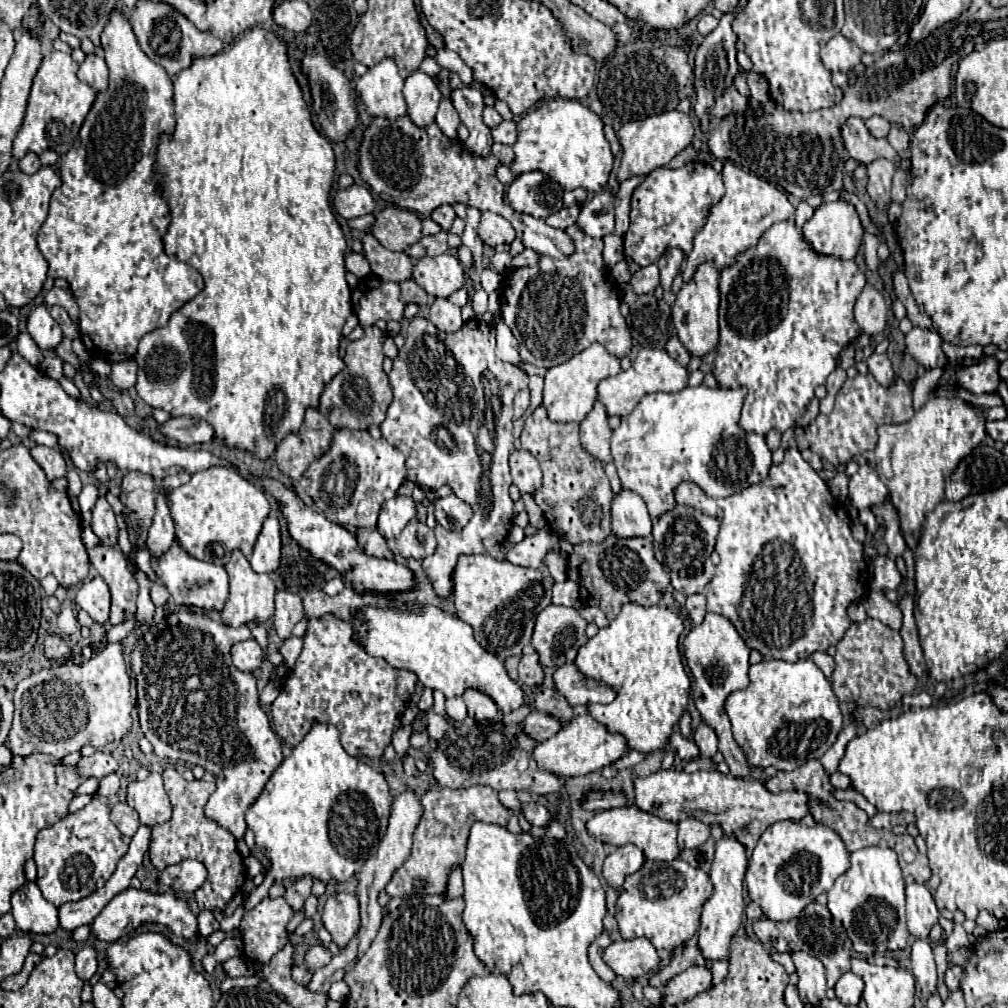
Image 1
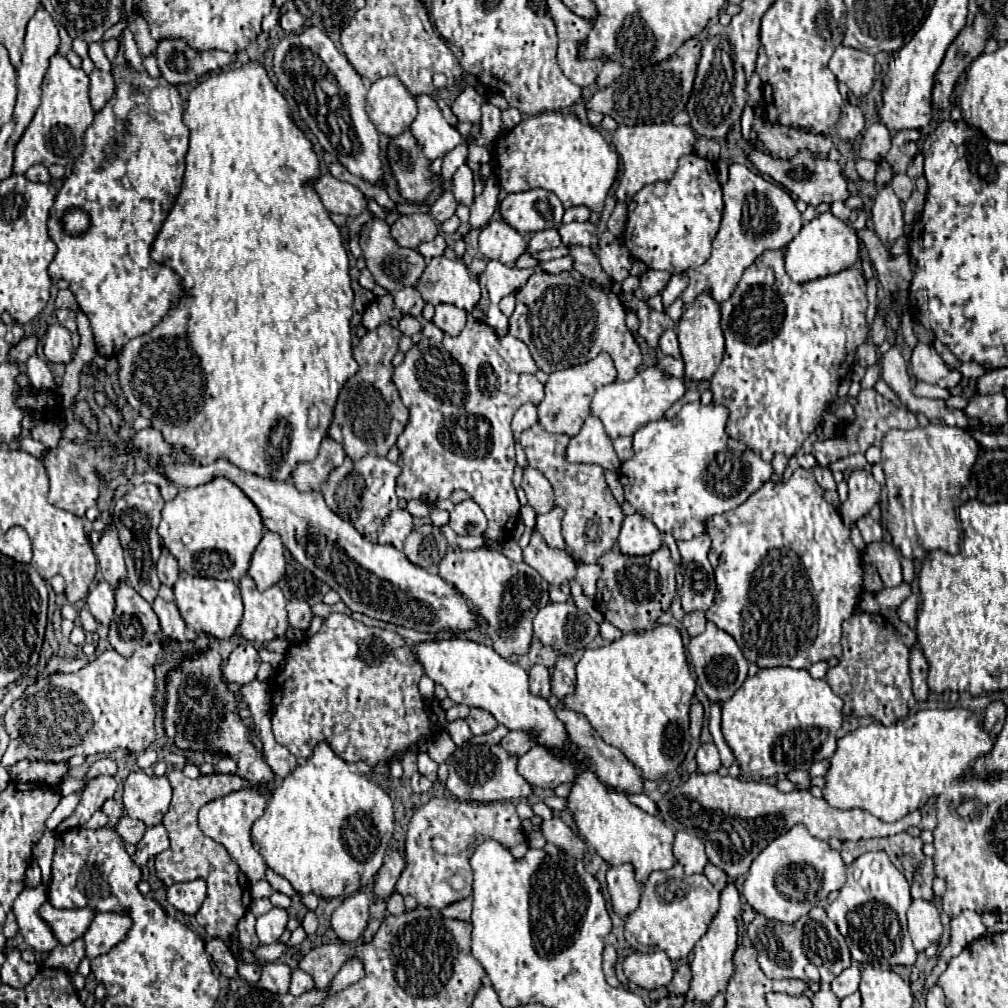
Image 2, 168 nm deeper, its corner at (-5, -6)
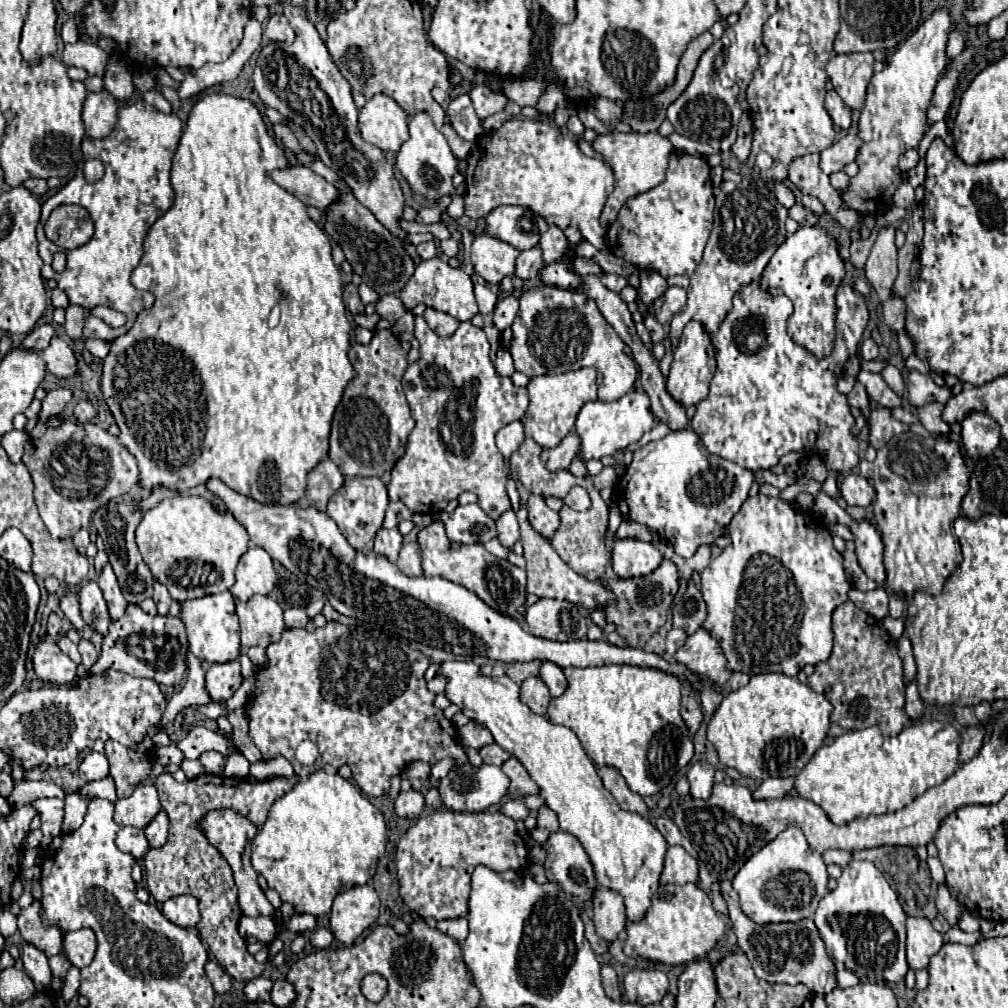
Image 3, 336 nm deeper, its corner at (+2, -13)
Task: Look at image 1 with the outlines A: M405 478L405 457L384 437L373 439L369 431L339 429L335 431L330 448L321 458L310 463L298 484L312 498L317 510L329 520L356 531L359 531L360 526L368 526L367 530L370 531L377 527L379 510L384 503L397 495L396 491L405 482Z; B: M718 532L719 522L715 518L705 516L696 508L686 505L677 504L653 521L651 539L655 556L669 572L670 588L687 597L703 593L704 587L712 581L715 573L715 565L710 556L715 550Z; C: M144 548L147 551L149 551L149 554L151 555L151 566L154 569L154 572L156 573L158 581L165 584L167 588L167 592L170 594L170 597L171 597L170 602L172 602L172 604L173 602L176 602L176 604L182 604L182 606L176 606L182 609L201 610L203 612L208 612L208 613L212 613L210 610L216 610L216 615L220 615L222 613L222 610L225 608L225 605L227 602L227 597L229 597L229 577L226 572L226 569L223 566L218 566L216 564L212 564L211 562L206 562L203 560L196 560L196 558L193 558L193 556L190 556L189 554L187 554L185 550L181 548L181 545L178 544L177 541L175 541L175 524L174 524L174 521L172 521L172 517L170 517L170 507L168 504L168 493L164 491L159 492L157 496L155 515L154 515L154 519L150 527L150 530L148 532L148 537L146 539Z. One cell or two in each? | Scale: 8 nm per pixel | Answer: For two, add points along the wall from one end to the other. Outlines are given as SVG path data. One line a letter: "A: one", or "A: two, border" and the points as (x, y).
A: one
B: one
C: two, border (174, 540), (161, 556), (151, 558)

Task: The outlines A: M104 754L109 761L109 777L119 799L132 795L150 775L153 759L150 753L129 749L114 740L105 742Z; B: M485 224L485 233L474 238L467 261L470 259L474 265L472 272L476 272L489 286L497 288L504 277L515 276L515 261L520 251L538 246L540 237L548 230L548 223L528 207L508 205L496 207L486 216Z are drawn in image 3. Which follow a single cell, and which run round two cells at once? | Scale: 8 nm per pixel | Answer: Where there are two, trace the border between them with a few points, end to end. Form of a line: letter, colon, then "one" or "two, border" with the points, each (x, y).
A: one
B: two, border (484, 233), (511, 244), (519, 251)

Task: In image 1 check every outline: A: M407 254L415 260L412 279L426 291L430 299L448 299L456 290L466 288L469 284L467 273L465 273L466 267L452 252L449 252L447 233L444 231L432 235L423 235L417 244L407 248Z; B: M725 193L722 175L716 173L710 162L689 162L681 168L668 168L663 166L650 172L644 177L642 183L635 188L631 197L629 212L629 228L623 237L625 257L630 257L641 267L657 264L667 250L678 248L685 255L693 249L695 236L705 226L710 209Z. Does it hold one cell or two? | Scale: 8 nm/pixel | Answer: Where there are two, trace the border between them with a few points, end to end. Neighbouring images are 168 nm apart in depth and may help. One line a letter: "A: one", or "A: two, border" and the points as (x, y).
A: two, border (448, 252), (433, 256), (425, 255), (415, 260)
B: one

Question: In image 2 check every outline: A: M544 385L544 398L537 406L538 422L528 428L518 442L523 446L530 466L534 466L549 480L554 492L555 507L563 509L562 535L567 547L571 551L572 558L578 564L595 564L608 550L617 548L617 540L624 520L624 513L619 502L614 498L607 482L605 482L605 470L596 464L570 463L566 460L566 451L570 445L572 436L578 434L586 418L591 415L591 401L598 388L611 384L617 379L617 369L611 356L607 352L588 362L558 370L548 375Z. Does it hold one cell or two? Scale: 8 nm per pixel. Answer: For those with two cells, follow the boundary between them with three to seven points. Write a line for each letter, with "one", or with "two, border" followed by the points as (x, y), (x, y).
A: two, border (538, 422), (552, 433), (564, 433), (570, 437)

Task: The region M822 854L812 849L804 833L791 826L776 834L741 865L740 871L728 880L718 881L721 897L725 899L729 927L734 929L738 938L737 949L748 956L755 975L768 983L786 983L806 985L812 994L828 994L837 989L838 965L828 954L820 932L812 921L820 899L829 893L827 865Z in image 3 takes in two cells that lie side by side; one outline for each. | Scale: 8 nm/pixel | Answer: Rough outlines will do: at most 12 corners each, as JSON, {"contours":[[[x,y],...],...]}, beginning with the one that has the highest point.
{"contours":[[[797,827],[732,878],[760,925],[814,916],[829,893],[822,856]],[[718,882],[737,949],[768,983],[837,989],[812,918],[756,924]]]}

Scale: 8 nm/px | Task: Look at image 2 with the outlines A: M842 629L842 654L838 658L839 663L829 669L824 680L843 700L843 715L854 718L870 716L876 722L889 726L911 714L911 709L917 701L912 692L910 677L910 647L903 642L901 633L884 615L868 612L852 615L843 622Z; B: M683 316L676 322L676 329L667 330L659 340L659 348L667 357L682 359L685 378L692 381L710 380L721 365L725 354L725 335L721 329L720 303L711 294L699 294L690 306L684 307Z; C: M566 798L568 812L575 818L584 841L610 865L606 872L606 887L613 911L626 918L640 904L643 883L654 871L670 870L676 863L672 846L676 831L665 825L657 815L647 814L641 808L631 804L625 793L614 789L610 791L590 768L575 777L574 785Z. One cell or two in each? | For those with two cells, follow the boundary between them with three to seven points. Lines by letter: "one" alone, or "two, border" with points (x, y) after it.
A: one
B: two, border (676, 329), (675, 332), (682, 358)
C: two, border (610, 866), (629, 862), (634, 867), (635, 876), (642, 883)

